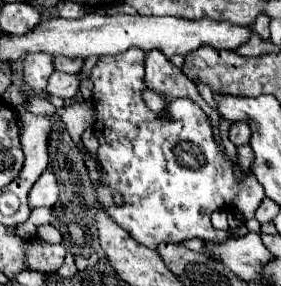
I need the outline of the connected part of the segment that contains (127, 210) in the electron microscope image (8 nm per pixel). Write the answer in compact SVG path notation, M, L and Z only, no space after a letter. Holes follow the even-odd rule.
M126 50L116 56L100 56L92 70L92 98L96 106L96 122L94 134L100 140L98 160L106 172L104 186L98 190L98 202L104 206L106 214L124 228L138 244L144 244L156 250L162 242L182 242L186 238L228 238L228 232L216 230L210 222L214 210L230 208L239 211L246 220L254 217L255 212L264 200L264 188L254 178L250 166L254 160L252 148L248 144L236 146L238 166L242 170L240 182L234 176L234 162L228 158L226 150L222 150L214 140L214 128L204 110L190 98L176 98L170 104L170 112L166 116L158 116L146 108L142 100L144 86L144 52L142 50ZM112 192L120 192L124 198L122 206L112 202Z

